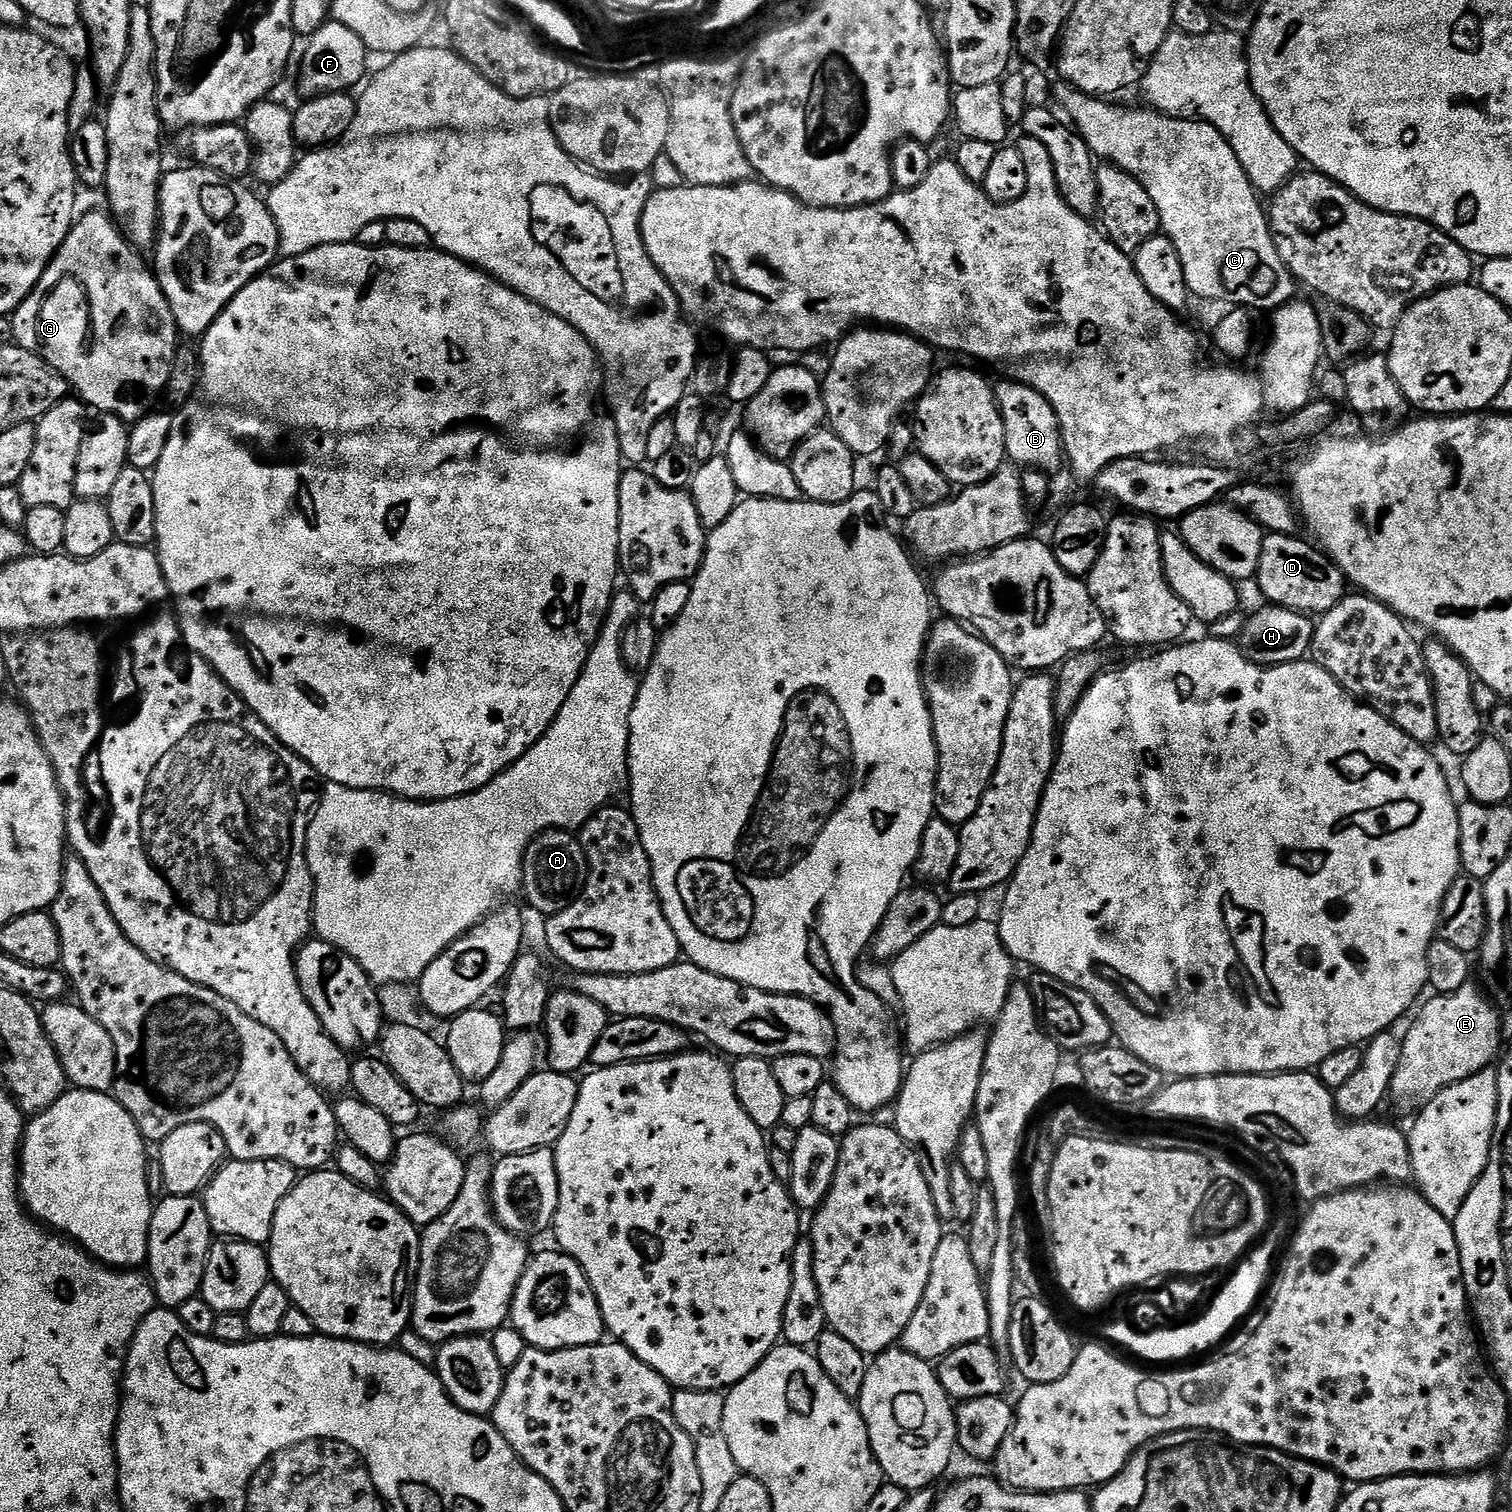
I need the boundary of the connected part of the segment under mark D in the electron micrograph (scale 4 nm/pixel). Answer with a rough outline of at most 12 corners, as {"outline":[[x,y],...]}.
{"outline":[[1265,535],[1255,583],[1269,605],[1323,614],[1344,571],[1299,535]]}

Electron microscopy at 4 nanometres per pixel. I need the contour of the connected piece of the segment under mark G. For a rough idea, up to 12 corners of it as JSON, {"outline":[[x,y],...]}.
{"outline":[[111,215],[11,313],[97,413],[161,399],[176,319]]}

